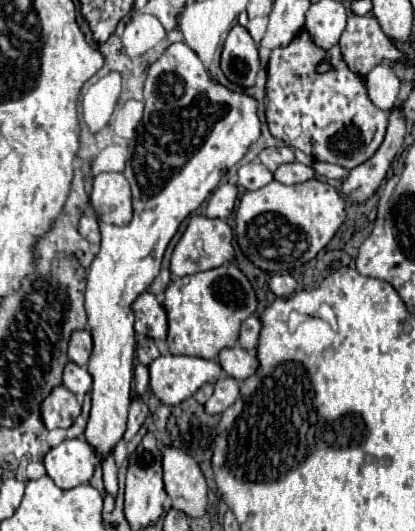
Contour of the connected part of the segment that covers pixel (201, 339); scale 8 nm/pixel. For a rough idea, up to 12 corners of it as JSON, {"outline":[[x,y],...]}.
{"outline":[[235,264],[175,278],[171,354],[215,360],[255,314]]}

